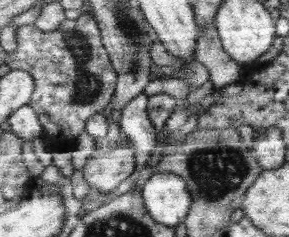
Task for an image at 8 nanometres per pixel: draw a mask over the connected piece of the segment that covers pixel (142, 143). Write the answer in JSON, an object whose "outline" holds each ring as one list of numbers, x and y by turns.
{"outline":[[143,93,133,97,121,111,118,121,122,134,130,140,139,157,155,149,154,122,149,121,149,99,149,95]]}

